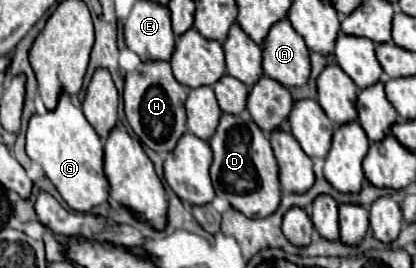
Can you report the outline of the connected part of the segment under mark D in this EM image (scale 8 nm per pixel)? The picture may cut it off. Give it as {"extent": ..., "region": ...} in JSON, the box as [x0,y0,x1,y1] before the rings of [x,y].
{"extent":[209,114,281,218],"region":[[[223,114],[215,136],[209,140],[209,146],[213,150],[211,180],[215,194],[231,202],[233,208],[247,218],[271,216],[281,202],[279,164],[273,156],[269,138],[259,130],[259,126],[255,126],[251,118]]]}

